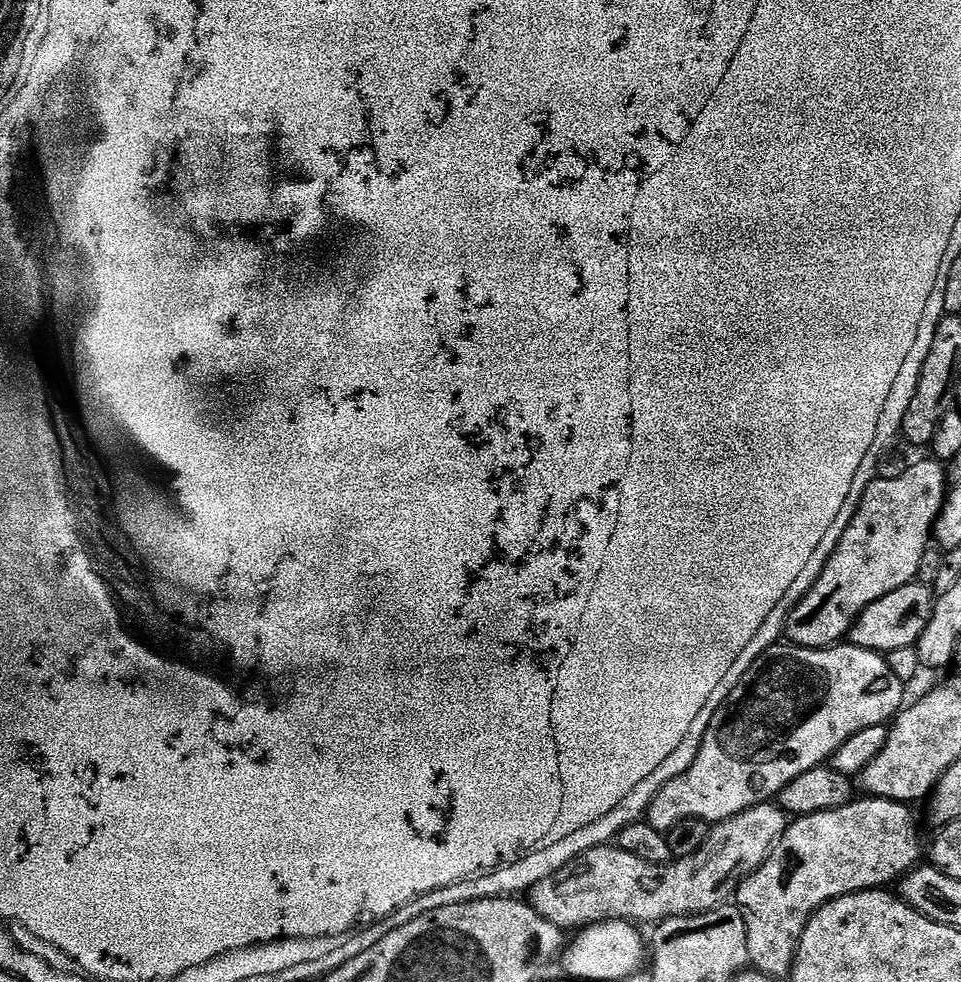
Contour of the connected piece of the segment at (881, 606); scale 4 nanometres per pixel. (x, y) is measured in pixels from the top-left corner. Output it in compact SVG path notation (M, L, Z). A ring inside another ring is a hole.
M913 582L898 586L898 590L878 598L878 602L870 602L870 606L860 612L860 617L852 624L850 643L881 654L902 650L902 646L914 646L920 640L922 630L926 630L935 605L936 596L929 585Z

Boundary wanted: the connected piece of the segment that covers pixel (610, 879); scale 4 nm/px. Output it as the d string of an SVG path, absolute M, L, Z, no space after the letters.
M771 803L759 804L734 818L726 818L721 824L711 825L706 842L702 842L702 846L694 850L694 854L681 856L667 864L642 862L642 858L634 858L634 854L626 854L626 850L611 843L591 848L529 888L526 903L542 918L546 918L546 922L562 930L579 930L590 924L600 924L603 920L627 920L637 926L655 926L660 921L675 916L693 916L699 912L714 910L720 904L729 903L743 880L767 862L774 843L772 808Z

